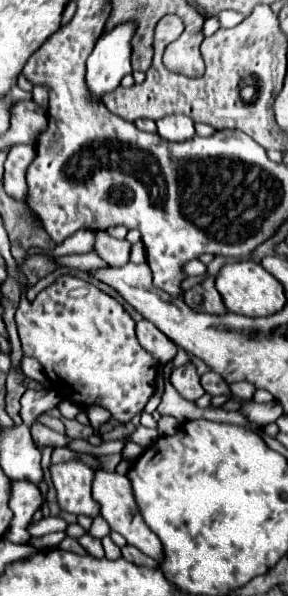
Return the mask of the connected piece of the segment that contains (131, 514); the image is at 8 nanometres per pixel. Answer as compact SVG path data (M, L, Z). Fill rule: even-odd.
M98 470L92 480L92 498L100 506L100 514L108 522L110 530L122 534L130 546L136 546L146 556L150 556L154 560L162 560L162 544L158 542L158 536L142 522L138 508L134 506L134 498L130 494L130 482L126 482L126 478L122 474Z

